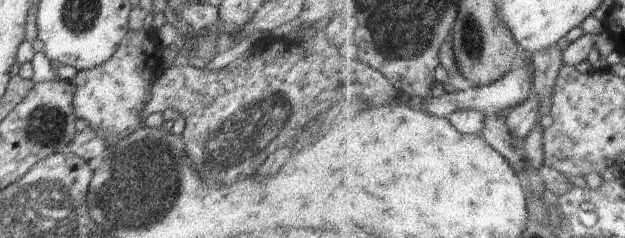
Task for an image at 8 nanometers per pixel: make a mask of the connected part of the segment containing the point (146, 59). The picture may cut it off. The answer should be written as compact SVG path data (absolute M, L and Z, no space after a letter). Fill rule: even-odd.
M129 30L108 62L90 70L78 71L72 80L76 88L72 102L74 114L76 118L86 120L88 128L96 130L106 140L106 148L114 148L118 140L145 127L142 110L152 98L149 78L152 60L158 60L158 50L148 40L146 30Z

